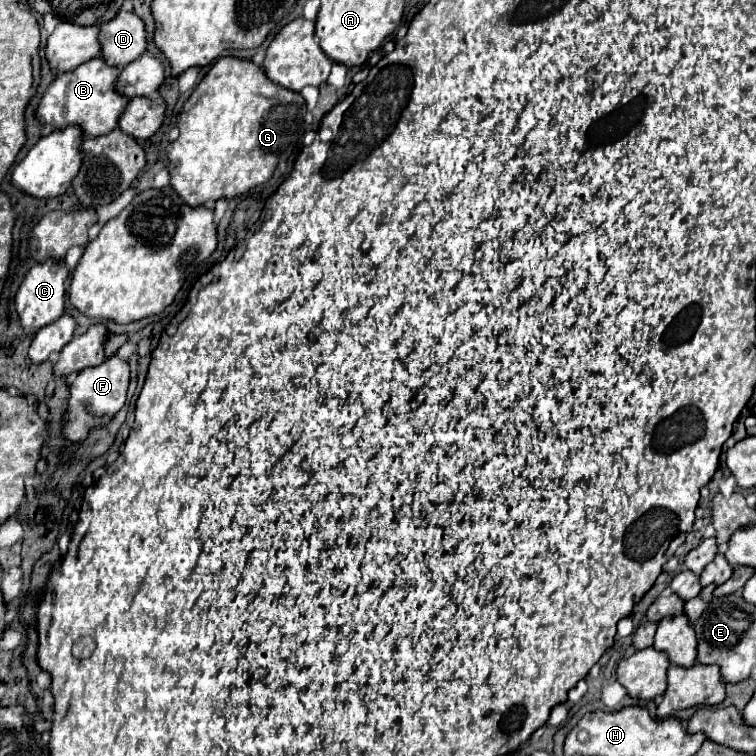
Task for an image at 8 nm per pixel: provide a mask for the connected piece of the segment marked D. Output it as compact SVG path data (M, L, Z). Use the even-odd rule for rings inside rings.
M121 10L109 24L101 26L99 40L107 64L131 64L147 50L145 24L135 12Z

